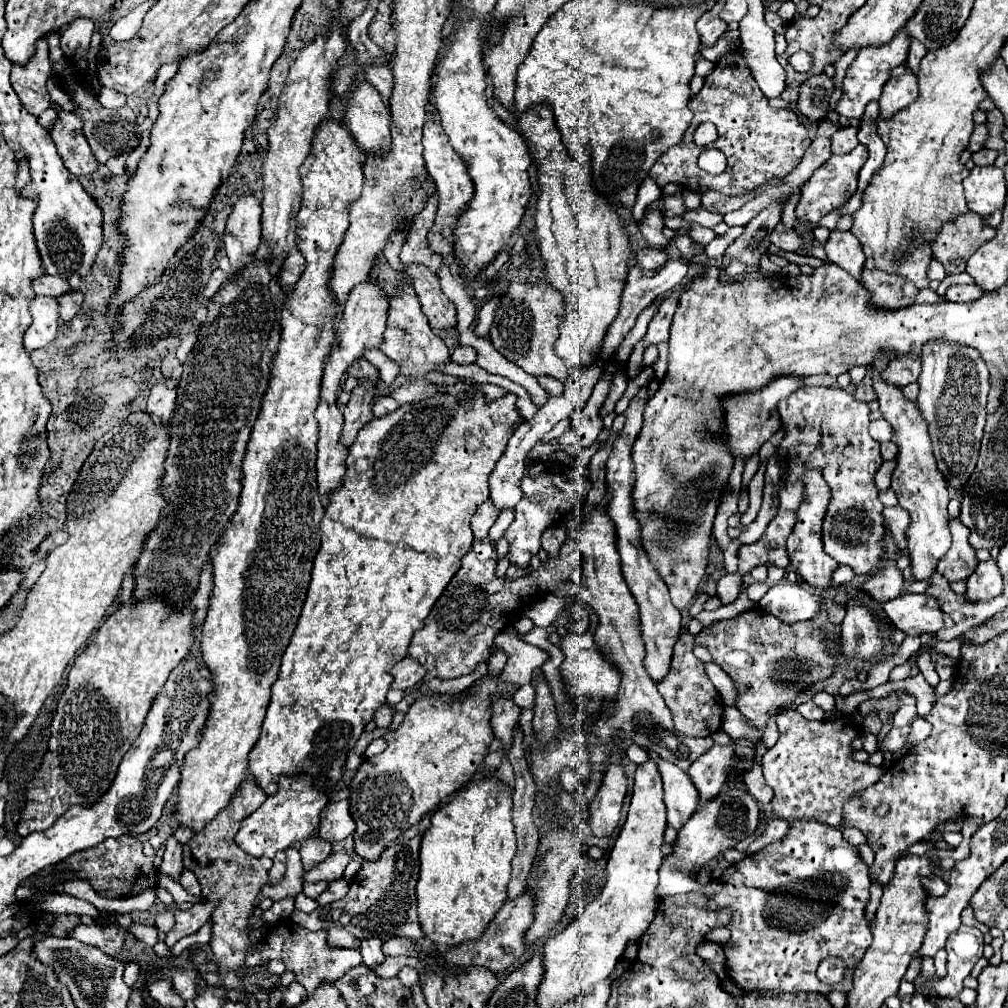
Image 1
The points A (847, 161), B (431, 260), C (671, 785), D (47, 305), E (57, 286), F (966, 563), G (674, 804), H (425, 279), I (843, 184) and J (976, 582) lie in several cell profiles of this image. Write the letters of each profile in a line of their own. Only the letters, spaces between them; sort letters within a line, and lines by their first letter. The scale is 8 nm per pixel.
A I
B
C G
D
E
F
H
J

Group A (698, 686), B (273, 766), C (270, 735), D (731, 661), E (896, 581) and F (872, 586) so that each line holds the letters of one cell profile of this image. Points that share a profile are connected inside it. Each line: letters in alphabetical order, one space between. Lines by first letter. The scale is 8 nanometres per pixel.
A
B C
D
E F

